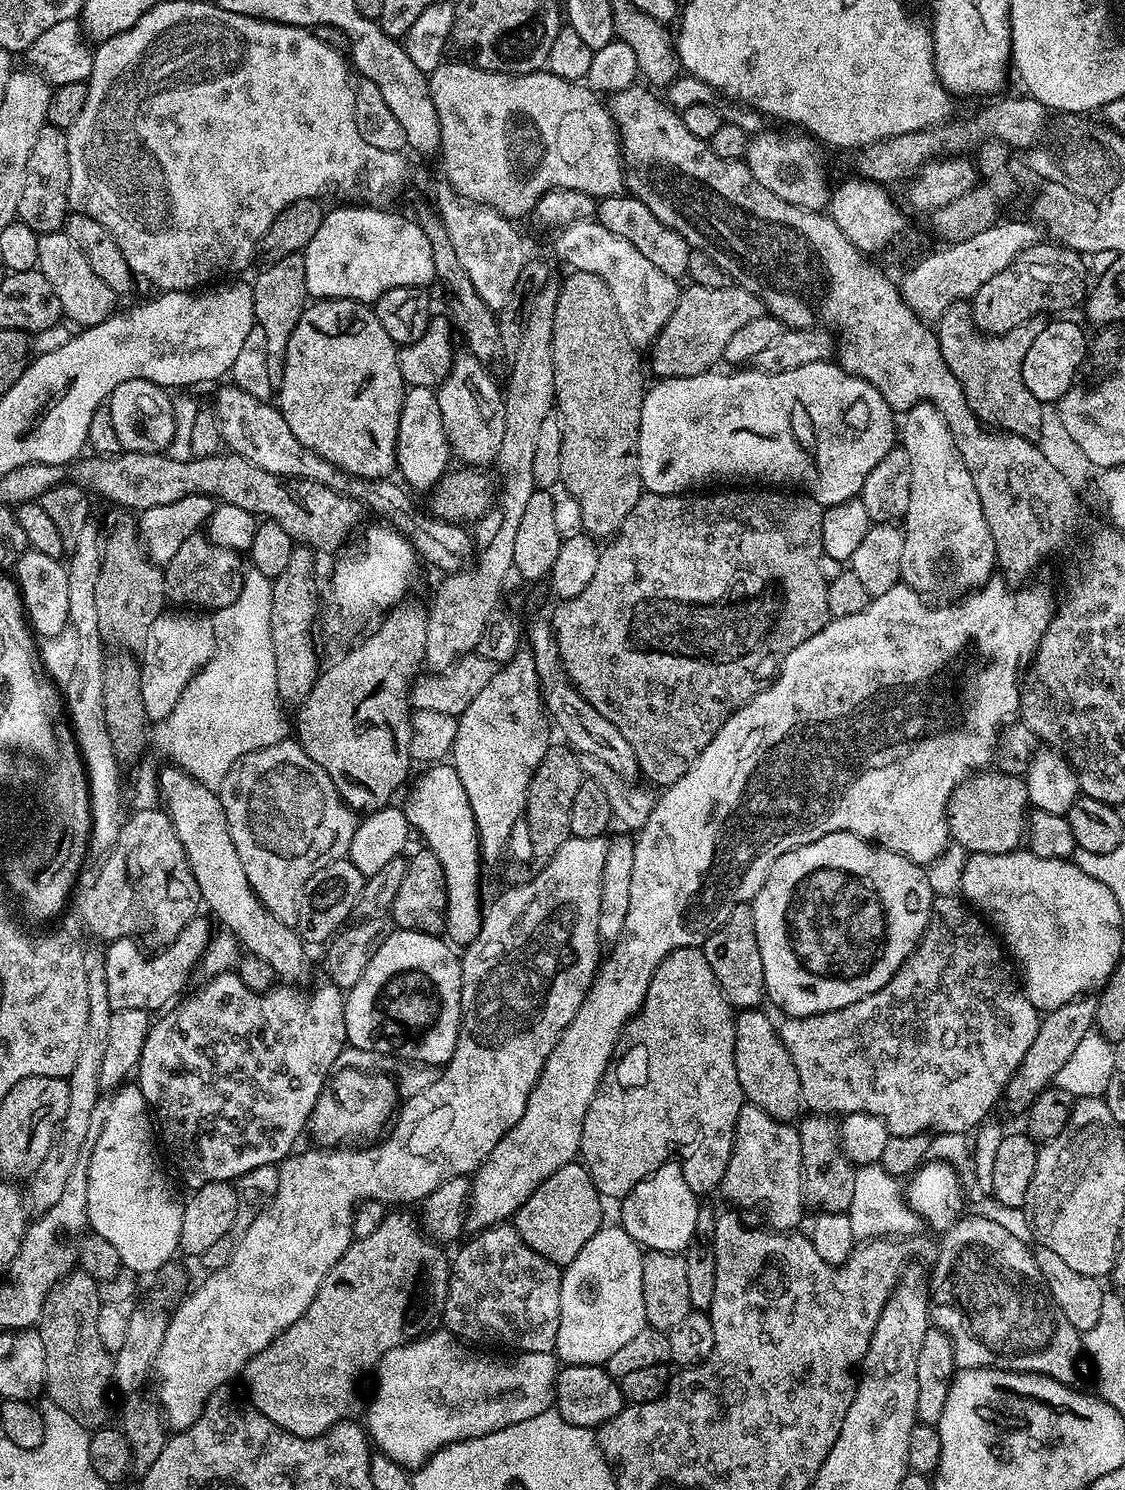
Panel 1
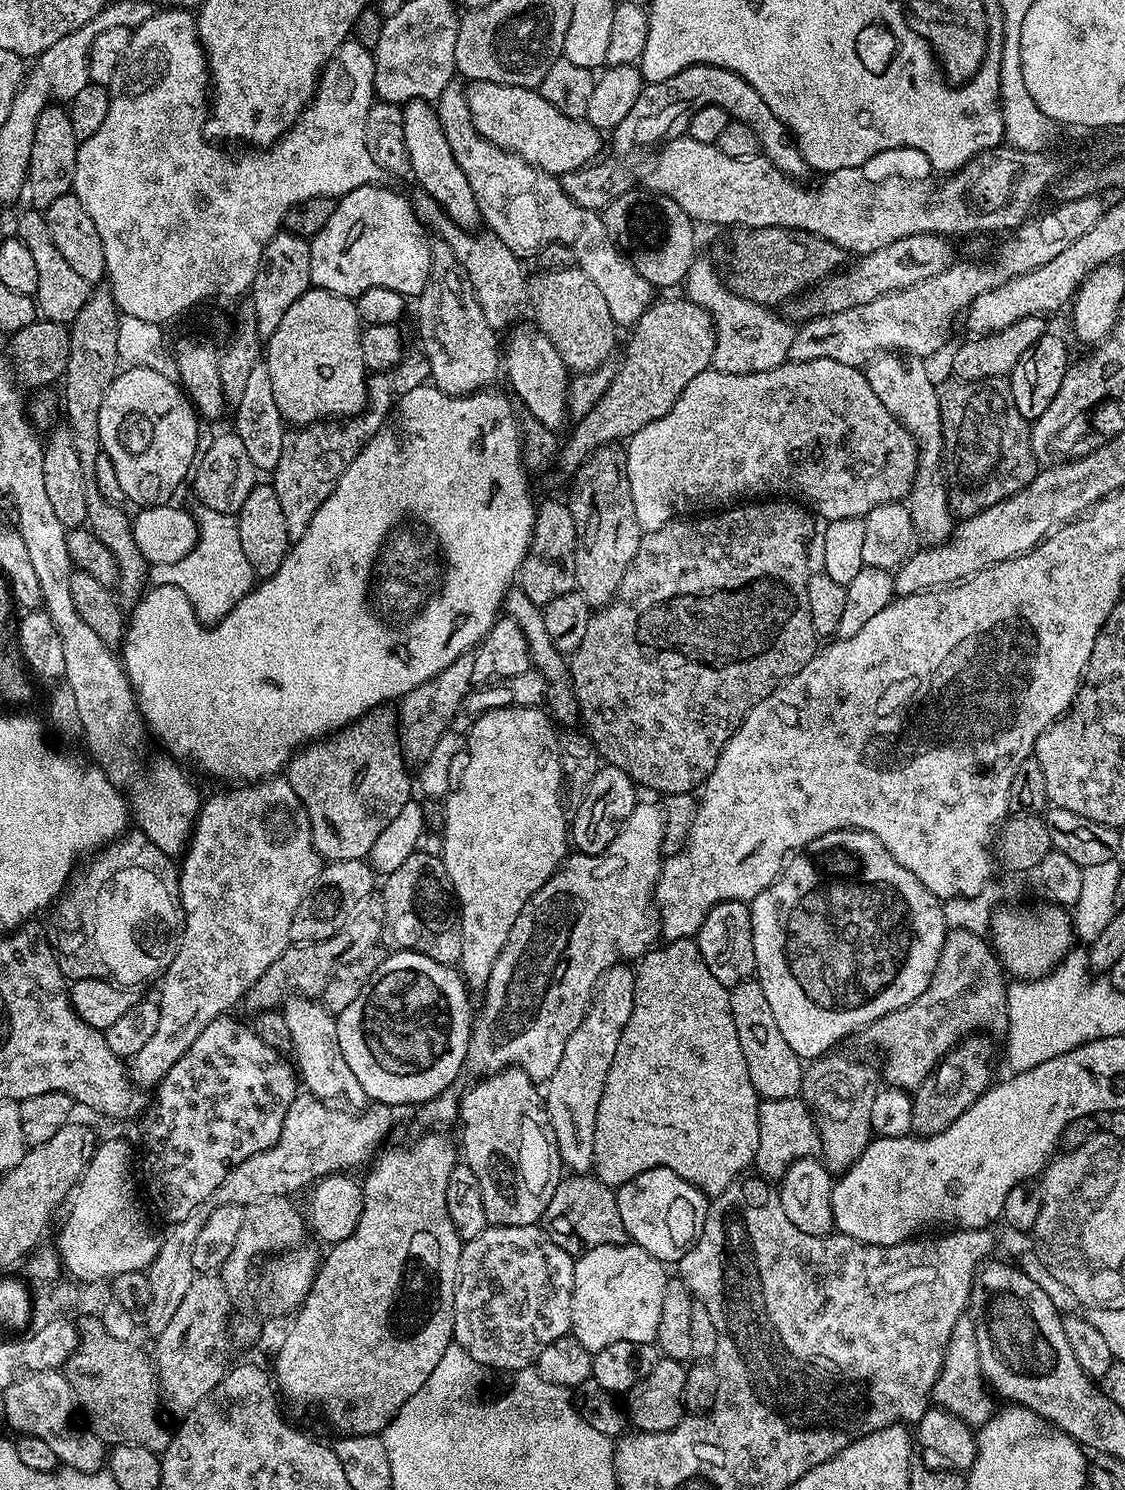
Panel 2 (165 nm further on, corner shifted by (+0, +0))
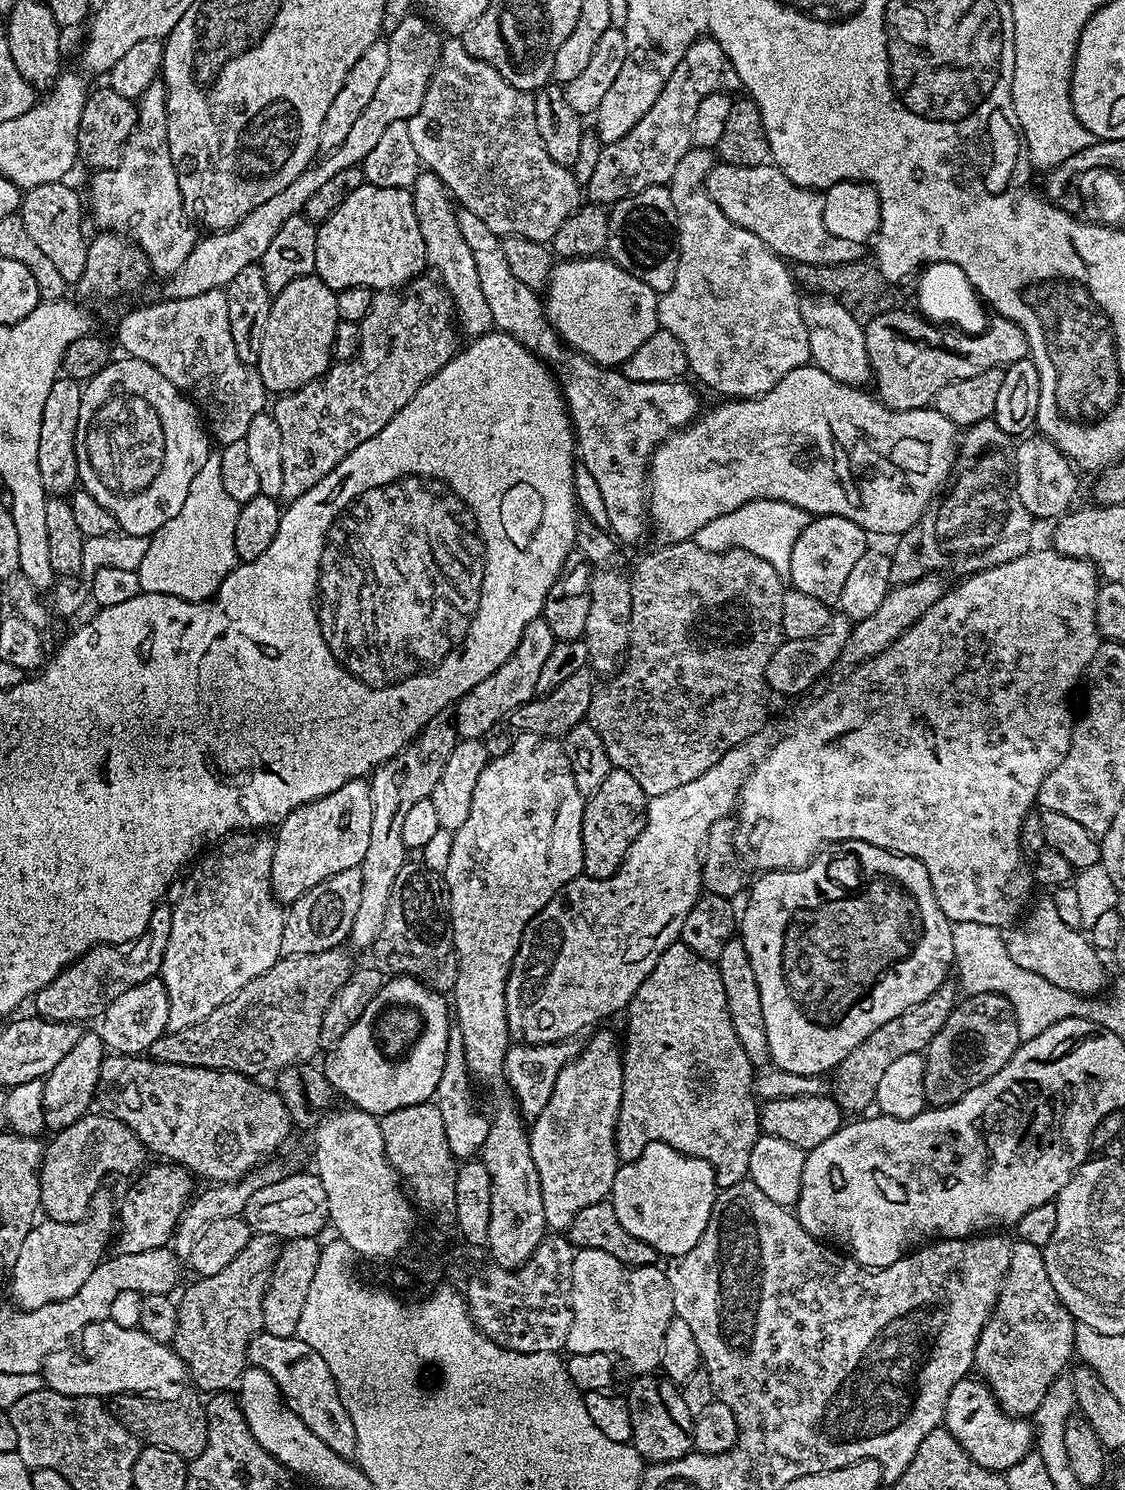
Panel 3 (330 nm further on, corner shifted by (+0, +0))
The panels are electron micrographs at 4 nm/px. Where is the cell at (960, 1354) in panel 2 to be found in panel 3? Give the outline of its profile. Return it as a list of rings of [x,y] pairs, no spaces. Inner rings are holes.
[[[1017,1239],[1012,1246],[1004,1286],[974,1350],[975,1371],[996,1395],[1007,1416],[1034,1416],[1050,1384],[1069,1367],[1068,1359],[1073,1359],[1076,1326],[1054,1286],[1050,1286],[1042,1249]]]

